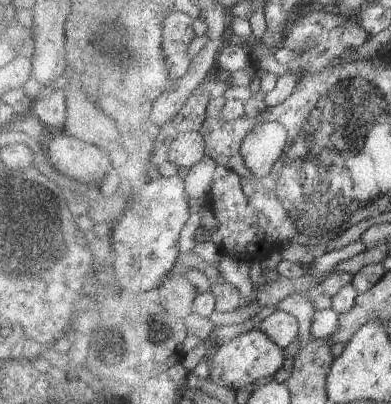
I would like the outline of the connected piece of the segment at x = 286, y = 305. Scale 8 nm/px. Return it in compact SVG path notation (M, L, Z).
M298 293L288 296L284 300L281 300L277 307L280 311L286 311L293 314L300 323L298 326L298 342L299 350L302 350L308 343L312 341L311 326L314 320L314 314L316 314L316 308L312 304L312 298L308 297L308 294Z

